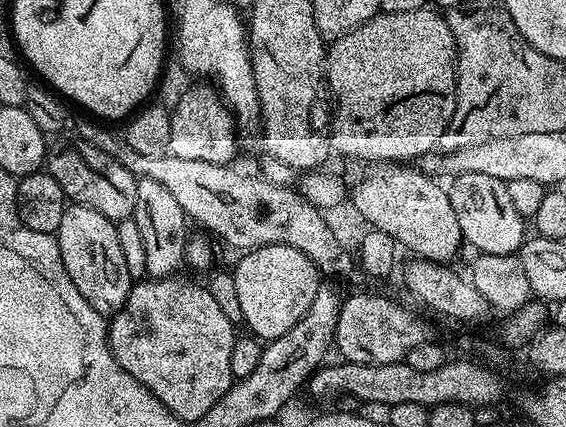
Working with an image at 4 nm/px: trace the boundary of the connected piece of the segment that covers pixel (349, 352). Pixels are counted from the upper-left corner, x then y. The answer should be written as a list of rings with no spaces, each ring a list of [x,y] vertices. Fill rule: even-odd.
[[[352,295],[341,302],[334,347],[347,362],[386,365],[407,360],[410,349],[428,338],[427,325],[410,308],[384,295]]]

